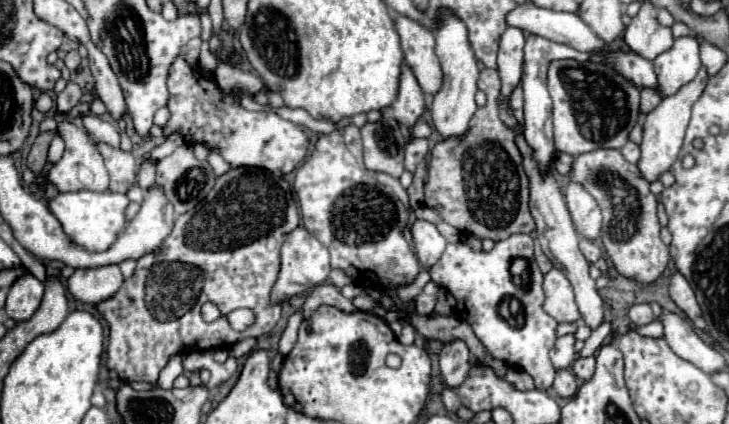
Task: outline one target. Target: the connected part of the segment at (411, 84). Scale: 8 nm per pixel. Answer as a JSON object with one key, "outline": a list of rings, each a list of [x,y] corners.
{"outline":[[[402,64],[402,76],[398,86],[398,96],[392,104],[392,116],[402,124],[404,128],[414,126],[424,112],[424,94],[418,86],[418,80],[414,78],[410,66]]]}

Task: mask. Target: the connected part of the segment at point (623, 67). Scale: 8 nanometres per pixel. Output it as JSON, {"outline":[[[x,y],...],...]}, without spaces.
{"outline":[[[610,52],[606,56],[606,62],[614,64],[614,68],[626,76],[634,86],[648,86],[648,88],[656,88],[656,74],[652,68],[652,62],[634,54],[634,52]]]}

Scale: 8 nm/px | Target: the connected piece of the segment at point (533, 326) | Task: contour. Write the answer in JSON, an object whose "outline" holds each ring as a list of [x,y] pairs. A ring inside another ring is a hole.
{"outline":[[[514,234],[500,240],[490,252],[472,250],[464,242],[448,244],[442,258],[430,268],[430,278],[456,298],[456,312],[474,328],[474,334],[494,358],[528,372],[540,390],[552,386],[556,370],[548,354],[558,338],[558,322],[542,310],[542,274],[534,262],[534,242],[530,234]],[[516,258],[528,262],[530,280],[526,286],[514,284],[514,276],[510,274],[510,266]]]}

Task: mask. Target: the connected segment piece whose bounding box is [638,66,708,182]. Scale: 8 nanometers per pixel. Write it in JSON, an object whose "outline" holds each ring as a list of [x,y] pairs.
{"outline":[[[702,66],[696,74],[696,78],[690,84],[684,84],[674,96],[662,98],[662,102],[652,112],[648,112],[644,116],[644,122],[642,122],[644,138],[642,138],[642,144],[640,144],[642,158],[638,162],[638,168],[648,182],[658,180],[660,174],[666,172],[674,164],[674,160],[678,158],[678,152],[680,152],[682,142],[684,142],[684,132],[686,132],[688,122],[690,122],[690,110],[692,110],[694,102],[700,98],[700,94],[704,92],[706,82],[708,82],[708,72]]]}

